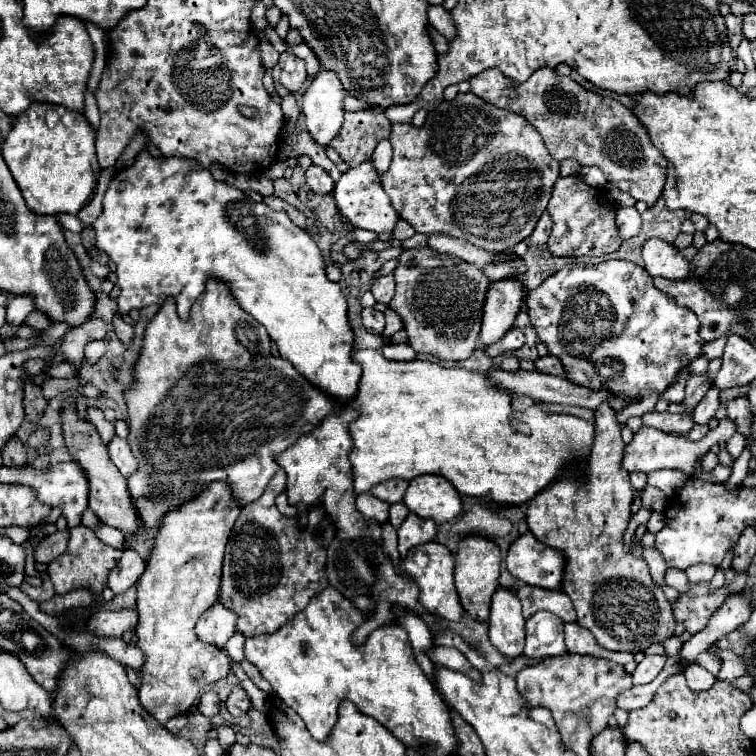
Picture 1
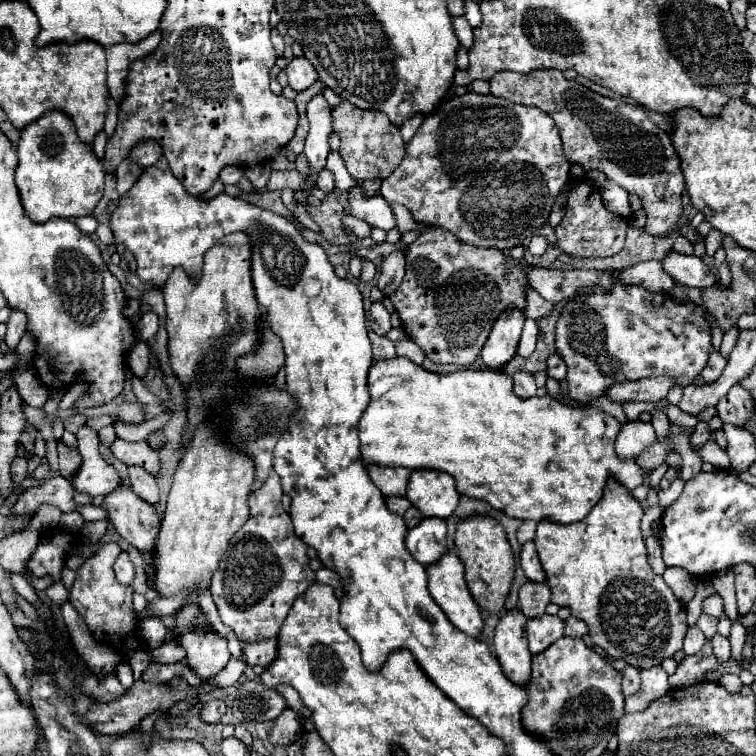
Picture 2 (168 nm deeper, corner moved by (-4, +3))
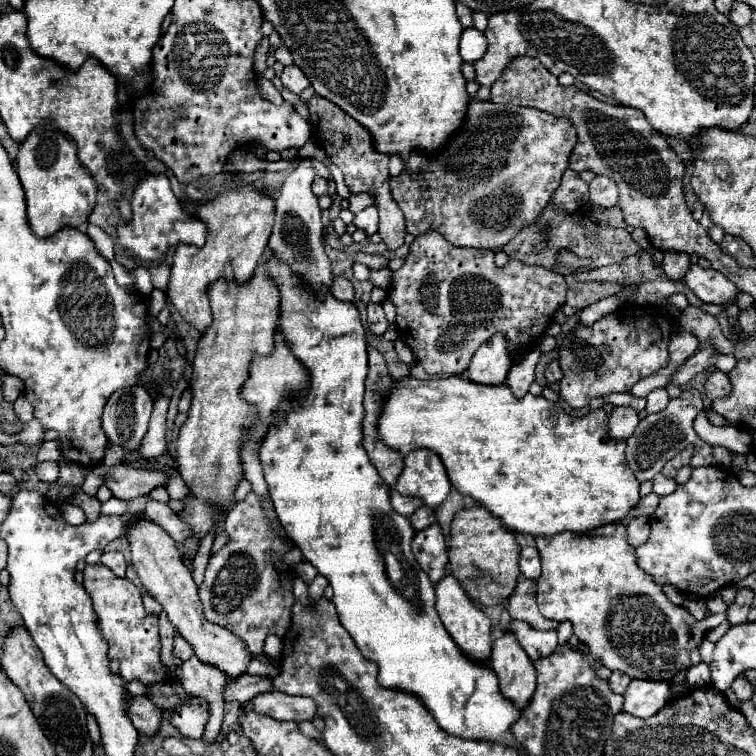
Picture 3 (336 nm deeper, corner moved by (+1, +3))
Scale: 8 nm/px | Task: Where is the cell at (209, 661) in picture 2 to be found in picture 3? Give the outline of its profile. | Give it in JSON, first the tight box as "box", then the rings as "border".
{"box":[181,656,225,746],"border":[[[197,656],[189,658],[187,662],[183,662],[181,666],[181,686],[185,688],[185,692],[189,694],[199,694],[207,700],[209,704],[209,722],[205,726],[205,734],[203,734],[203,742],[207,746],[213,746],[221,734],[221,724],[223,724],[223,706],[225,706],[225,676],[221,670],[203,664],[201,660],[197,660]]]}

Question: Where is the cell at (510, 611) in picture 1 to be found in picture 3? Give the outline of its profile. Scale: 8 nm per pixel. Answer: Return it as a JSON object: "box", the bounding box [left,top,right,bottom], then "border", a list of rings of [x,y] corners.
{"box":[491,634,535,710],"border":[[[505,634],[493,644],[491,670],[499,680],[501,694],[523,710],[535,692],[535,668],[513,634]]]}

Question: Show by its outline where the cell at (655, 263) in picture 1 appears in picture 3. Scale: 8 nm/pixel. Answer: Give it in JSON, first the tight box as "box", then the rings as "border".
{"box":[685,264,739,306],"border":[[[693,264],[689,272],[685,274],[685,284],[695,292],[695,296],[701,302],[717,304],[717,306],[729,306],[737,300],[739,288],[727,280],[717,270],[705,270],[699,264]]]}

